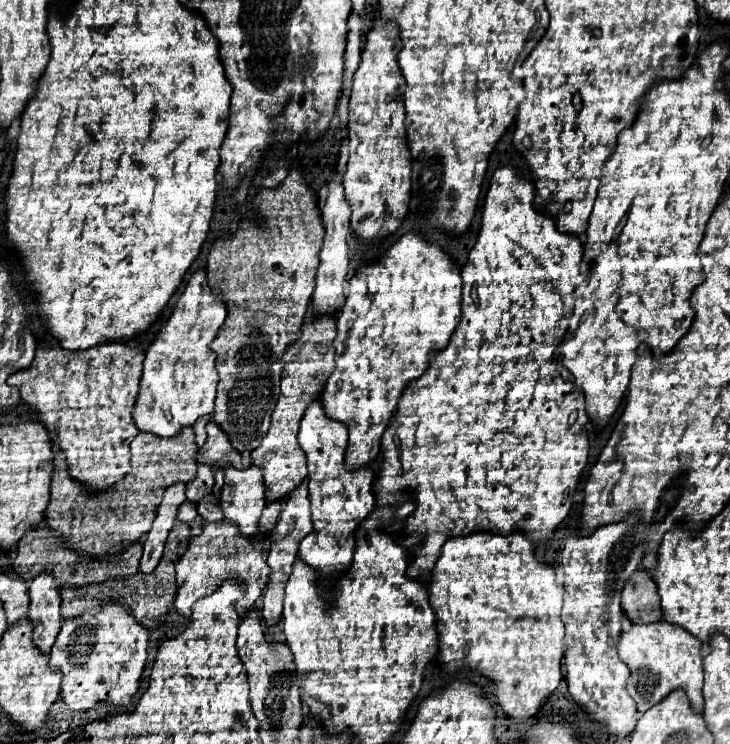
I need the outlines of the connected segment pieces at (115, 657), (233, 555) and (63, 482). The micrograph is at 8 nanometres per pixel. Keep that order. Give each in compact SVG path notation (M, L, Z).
M104 603L104 607L100 607L98 611L86 611L82 617L64 621L62 631L50 651L50 669L62 673L62 685L60 685L62 701L68 705L70 711L76 713L86 713L94 709L96 703L100 701L112 705L130 705L142 681L142 671L148 657L146 649L148 649L148 631L142 629L142 625L138 625L132 615L126 615L122 603L112 603L112 605Z
M226 521L204 523L202 535L190 539L188 551L176 563L178 593L176 593L174 607L176 607L178 615L182 615L184 619L190 619L192 607L198 599L212 595L220 587L220 583L224 583L226 579L236 579L238 583L244 583L248 589L246 599L236 603L238 615L244 617L246 611L254 607L256 599L266 589L268 575L270 575L270 569L262 557L262 535L260 533L256 539L246 539L246 537L238 535L238 527L234 527L232 523L226 523Z
M186 427L186 431L180 431L178 437L170 439L158 439L150 433L138 433L138 437L130 445L132 449L132 471L122 481L118 481L112 489L90 495L78 481L70 479L68 467L64 463L64 457L60 451L54 459L54 473L52 473L52 487L50 487L50 503L46 509L46 525L54 529L62 539L64 545L78 555L84 555L88 559L104 559L110 555L120 555L130 545L138 543L152 527L152 521L156 517L156 509L164 497L164 491L174 483L190 483L190 479L196 477L196 443L194 443L194 431Z

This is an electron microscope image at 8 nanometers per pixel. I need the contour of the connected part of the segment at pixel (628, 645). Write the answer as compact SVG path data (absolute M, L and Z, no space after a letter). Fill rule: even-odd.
M666 621L650 623L650 625L632 625L628 633L620 637L620 659L630 669L630 695L638 703L638 711L646 713L650 707L664 701L676 689L686 691L690 705L696 713L702 713L704 699L702 699L702 643L698 643L690 633L680 627L672 627Z

